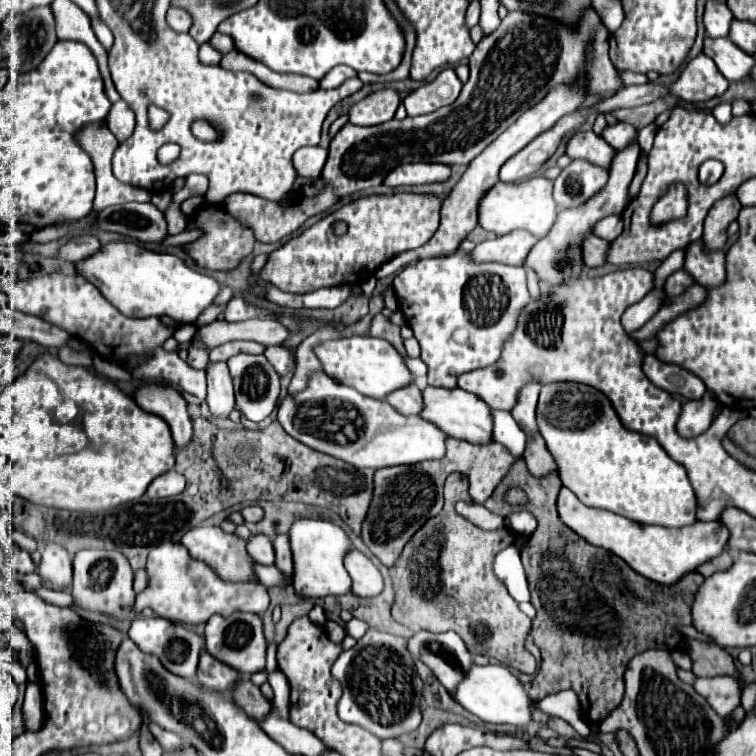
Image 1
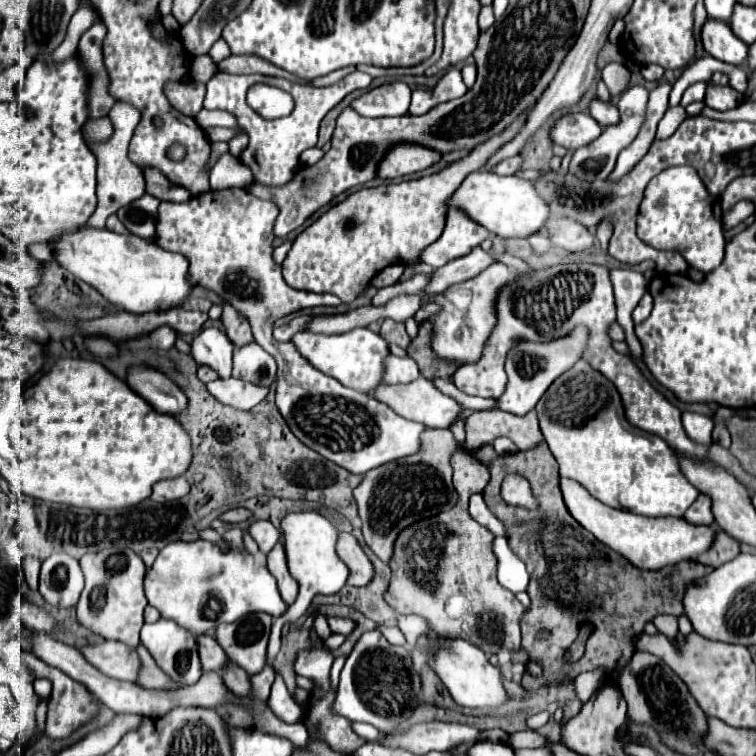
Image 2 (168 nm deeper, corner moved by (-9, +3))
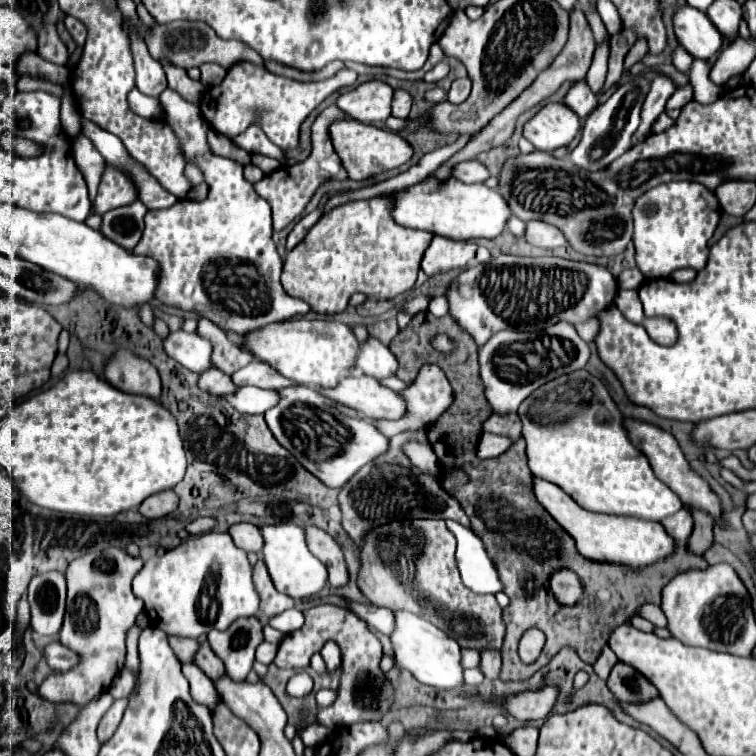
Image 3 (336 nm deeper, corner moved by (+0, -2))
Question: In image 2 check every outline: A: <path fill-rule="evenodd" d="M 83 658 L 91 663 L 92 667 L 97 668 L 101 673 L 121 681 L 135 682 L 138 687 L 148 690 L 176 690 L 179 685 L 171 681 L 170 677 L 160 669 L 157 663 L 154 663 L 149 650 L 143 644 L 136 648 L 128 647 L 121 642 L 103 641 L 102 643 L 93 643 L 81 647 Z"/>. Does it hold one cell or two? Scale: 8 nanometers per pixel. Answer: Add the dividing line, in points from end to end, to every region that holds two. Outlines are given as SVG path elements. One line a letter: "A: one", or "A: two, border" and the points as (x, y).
A: two, border (136, 648), (139, 666), (134, 681)

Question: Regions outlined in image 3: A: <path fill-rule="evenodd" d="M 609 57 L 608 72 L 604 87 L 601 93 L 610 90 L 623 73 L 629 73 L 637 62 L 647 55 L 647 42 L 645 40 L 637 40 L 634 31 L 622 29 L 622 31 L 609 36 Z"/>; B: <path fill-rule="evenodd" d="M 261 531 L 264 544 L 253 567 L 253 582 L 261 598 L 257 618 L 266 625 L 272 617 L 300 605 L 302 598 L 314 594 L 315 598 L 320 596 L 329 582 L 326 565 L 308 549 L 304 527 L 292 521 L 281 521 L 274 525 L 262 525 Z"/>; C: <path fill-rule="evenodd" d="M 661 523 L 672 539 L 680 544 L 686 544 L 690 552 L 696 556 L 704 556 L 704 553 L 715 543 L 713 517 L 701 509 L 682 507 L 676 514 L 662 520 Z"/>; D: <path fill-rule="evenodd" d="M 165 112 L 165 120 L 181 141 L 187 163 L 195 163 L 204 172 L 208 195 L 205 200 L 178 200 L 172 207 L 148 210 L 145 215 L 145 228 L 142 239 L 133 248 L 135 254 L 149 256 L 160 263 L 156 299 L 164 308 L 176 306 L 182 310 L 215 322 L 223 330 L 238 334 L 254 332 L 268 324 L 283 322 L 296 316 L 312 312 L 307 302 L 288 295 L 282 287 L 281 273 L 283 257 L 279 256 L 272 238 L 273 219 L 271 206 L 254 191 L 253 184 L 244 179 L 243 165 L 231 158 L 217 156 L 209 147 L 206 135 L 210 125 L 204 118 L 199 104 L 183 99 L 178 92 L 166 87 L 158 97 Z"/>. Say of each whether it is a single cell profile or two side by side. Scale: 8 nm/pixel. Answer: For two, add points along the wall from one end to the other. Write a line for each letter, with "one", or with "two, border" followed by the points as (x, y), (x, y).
A: two, border (637, 40), (625, 53), (622, 63), (623, 72)
B: two, border (260, 553), (273, 585), (280, 592), (289, 595), (296, 605)
C: two, border (688, 509), (693, 520), (693, 529), (686, 544)
D: one

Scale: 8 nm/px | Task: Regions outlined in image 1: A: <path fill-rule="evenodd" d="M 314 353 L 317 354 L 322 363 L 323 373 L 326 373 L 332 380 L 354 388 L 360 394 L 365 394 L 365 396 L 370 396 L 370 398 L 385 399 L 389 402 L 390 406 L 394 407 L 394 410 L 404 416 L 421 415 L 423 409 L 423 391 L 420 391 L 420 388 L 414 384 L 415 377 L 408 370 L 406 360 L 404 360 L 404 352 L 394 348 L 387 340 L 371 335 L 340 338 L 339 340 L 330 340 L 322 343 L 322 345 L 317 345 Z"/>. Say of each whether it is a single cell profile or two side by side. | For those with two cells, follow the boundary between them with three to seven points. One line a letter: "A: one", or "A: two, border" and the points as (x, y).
A: two, border (413, 384), (395, 390), (385, 399)

